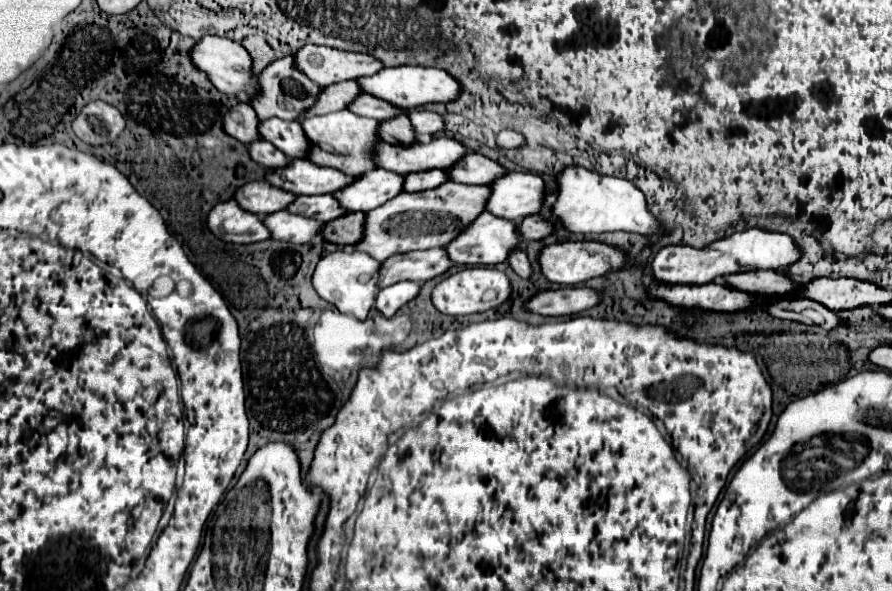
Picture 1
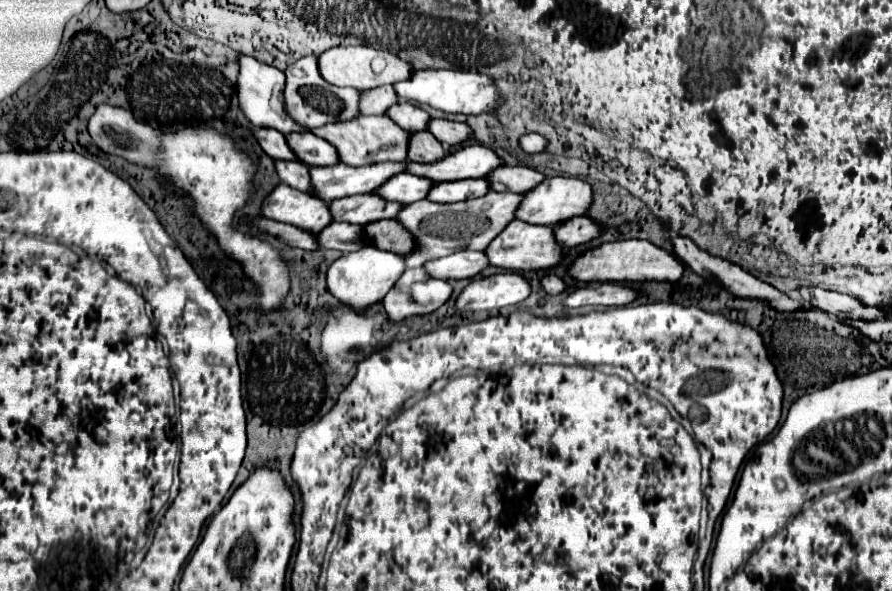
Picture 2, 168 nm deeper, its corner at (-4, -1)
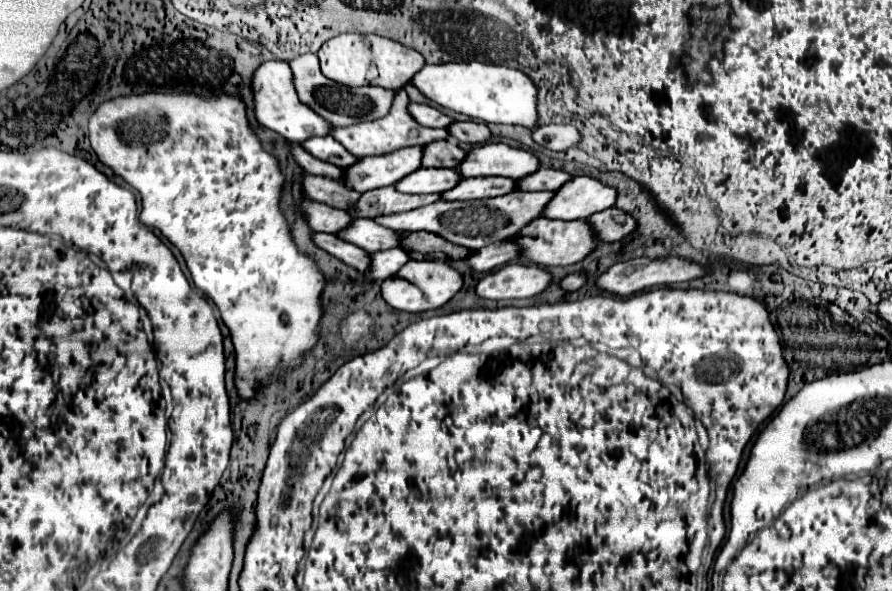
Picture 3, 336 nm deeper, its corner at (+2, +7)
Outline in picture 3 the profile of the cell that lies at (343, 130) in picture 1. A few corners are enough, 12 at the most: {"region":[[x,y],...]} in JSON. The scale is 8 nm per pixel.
{"region":[[407,93],[385,119],[335,127],[353,155],[387,155],[449,139],[447,129],[419,125]]}

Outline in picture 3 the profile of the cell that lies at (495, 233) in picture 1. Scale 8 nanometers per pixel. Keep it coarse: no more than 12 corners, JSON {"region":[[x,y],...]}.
{"region":[[535,219],[521,231],[523,259],[575,265],[599,243],[585,221]]}

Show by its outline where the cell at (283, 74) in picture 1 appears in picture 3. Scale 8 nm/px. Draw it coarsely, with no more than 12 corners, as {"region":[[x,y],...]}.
{"region":[[313,53],[293,59],[297,95],[337,127],[389,113],[395,91],[345,87]]}

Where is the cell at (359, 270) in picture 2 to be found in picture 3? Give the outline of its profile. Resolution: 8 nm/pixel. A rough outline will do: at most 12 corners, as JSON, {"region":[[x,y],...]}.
{"region":[[405,249],[371,253],[369,281],[383,281],[411,261]]}

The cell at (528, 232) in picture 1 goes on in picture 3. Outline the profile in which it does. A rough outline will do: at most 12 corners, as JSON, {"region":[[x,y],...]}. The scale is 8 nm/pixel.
{"region":[[617,207],[587,221],[607,243],[633,235],[637,221]]}

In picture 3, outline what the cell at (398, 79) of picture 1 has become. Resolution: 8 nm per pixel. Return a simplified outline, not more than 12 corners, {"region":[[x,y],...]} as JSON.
{"region":[[493,63],[425,65],[413,85],[485,123],[539,127],[537,85]]}

